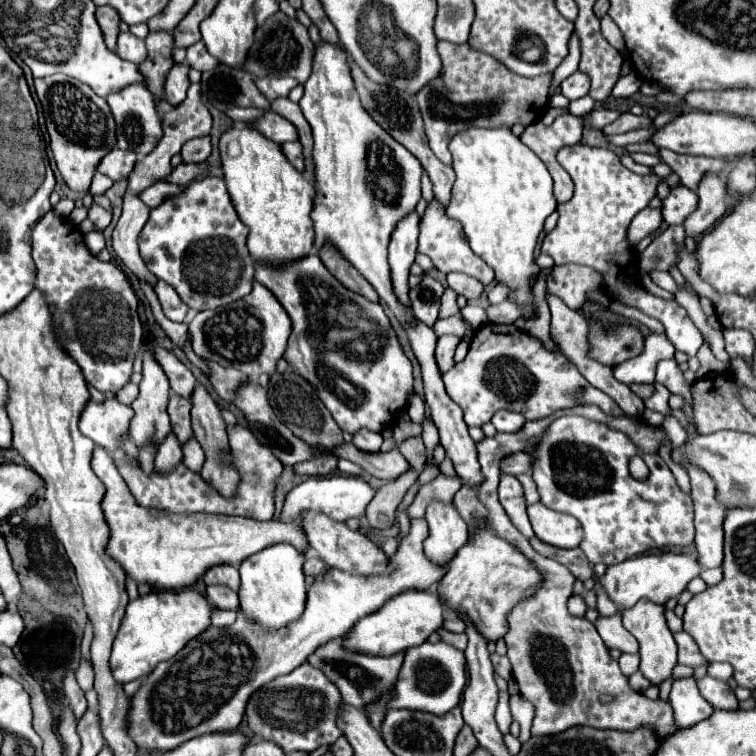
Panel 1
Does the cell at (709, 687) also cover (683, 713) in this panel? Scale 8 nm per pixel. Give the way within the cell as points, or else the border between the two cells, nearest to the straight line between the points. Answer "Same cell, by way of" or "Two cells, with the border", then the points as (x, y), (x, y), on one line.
Two cells, with the border (697, 680), (702, 697), (705, 697), (715, 710)

